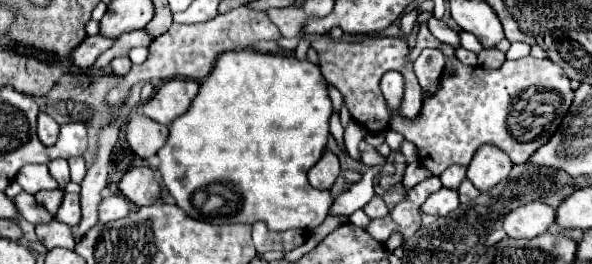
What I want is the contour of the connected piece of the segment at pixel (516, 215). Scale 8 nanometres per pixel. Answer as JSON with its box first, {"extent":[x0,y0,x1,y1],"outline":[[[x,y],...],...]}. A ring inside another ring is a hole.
{"extent":[503,200,555,238],"outline":[[[539,200],[515,208],[503,220],[503,230],[509,238],[535,238],[553,224],[555,210]]]}

